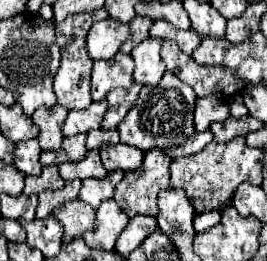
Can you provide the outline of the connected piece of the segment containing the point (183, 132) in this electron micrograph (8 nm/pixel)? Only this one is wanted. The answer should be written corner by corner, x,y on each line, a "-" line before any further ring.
165,71
163,79
159,81
157,87
145,85
139,93
139,99
135,107
129,111
129,115
119,123
117,131
121,137
121,143
133,145
141,151
149,151
153,147
165,149
173,145
181,145
189,135
193,135
193,103
197,95
191,87
185,87
177,75
171,71

